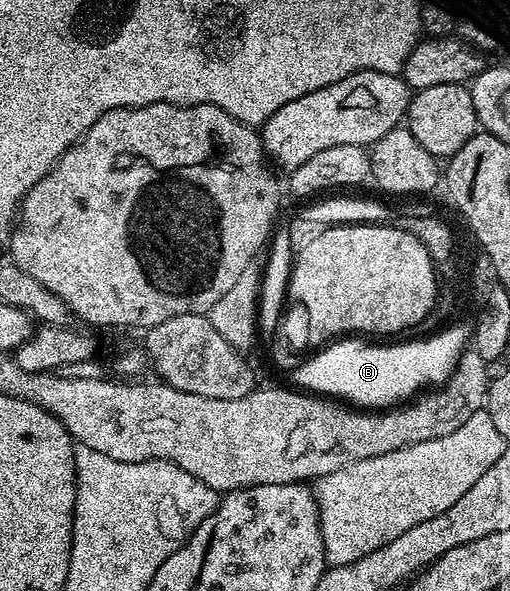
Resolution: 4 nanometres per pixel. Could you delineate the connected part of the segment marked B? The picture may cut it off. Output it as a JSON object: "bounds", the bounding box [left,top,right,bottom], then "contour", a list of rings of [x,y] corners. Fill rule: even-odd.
{"bounds":[293,322,473,409],"contour":[[[473,322],[449,324],[410,343],[363,345],[363,340],[344,337],[321,348],[293,370],[301,390],[341,399],[365,409],[391,408],[413,398],[422,390],[437,387],[457,368],[459,359],[473,338]]]}

